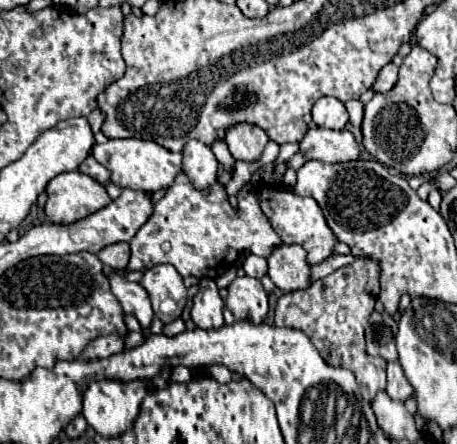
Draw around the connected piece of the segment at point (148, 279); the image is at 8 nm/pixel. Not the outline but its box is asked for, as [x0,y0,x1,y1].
[140,265,186,323]

